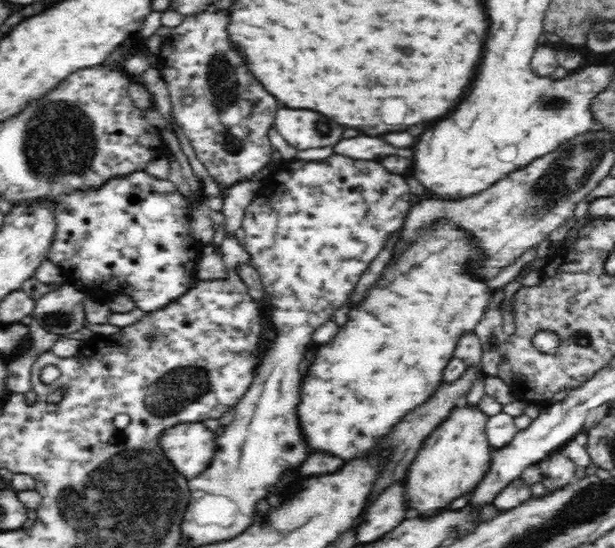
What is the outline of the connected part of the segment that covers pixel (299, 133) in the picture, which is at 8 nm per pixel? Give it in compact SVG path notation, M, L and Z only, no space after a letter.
M282 108L276 114L276 132L298 150L332 146L340 140L344 126L316 110Z

